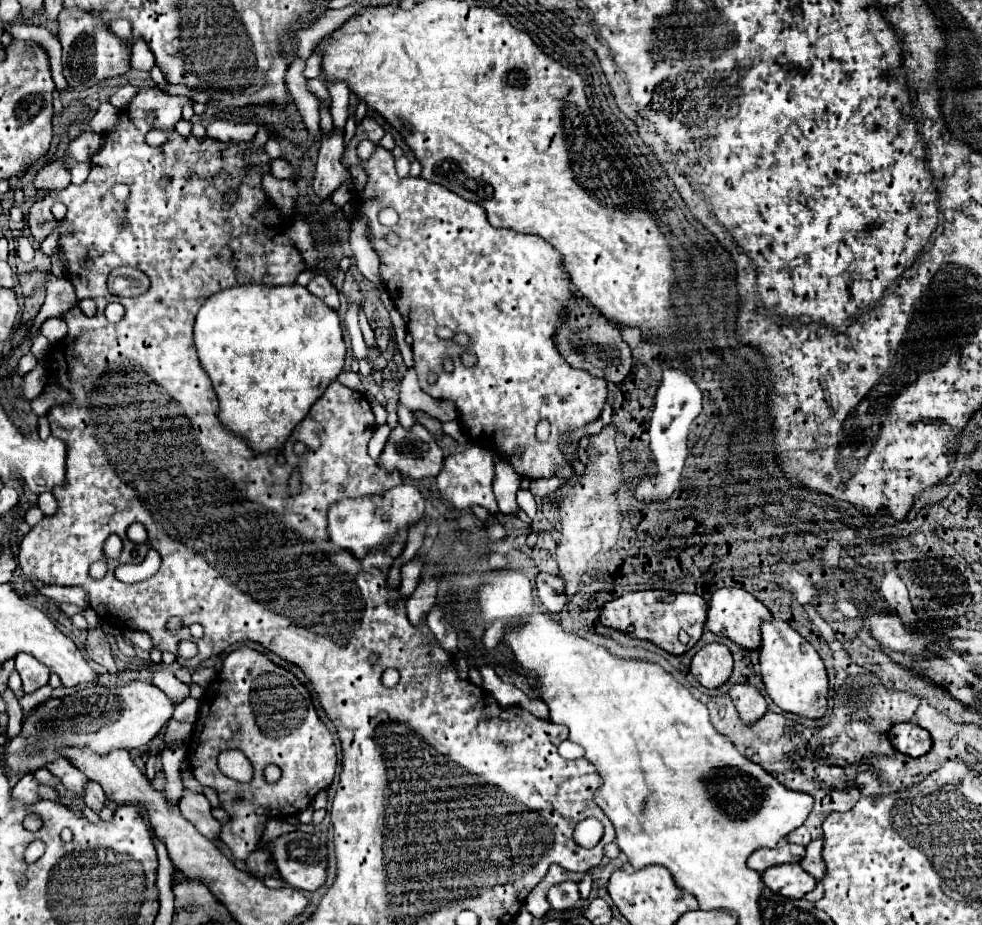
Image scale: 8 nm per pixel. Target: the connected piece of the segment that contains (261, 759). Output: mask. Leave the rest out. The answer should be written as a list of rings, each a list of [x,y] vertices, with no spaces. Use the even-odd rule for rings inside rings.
[[[246,646],[224,658],[224,666],[210,684],[210,690],[204,692],[202,704],[190,738],[188,760],[196,780],[218,792],[220,806],[230,816],[222,826],[222,842],[232,850],[234,858],[246,860],[248,854],[258,848],[268,820],[298,816],[312,804],[320,790],[326,790],[332,784],[336,770],[332,734],[318,718],[310,692],[298,678]],[[230,748],[244,752],[252,762],[254,776],[250,784],[230,780],[218,770],[218,754]],[[268,764],[276,764],[282,770],[276,784],[264,780],[264,768]],[[236,796],[242,796],[242,800],[236,802]]]

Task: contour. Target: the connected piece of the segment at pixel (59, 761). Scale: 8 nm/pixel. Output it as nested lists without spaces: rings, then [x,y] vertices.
[[[56,758],[56,762],[50,762],[46,768],[64,784],[64,788],[68,792],[72,792],[76,796],[82,792],[84,784],[86,784],[86,776],[80,770],[76,770],[66,758]]]

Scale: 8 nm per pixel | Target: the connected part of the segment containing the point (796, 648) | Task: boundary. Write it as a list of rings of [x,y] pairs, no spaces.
[[[772,620],[762,626],[762,648],[760,648],[762,680],[772,702],[784,712],[818,720],[824,716],[828,706],[828,676],[818,652],[786,622]]]

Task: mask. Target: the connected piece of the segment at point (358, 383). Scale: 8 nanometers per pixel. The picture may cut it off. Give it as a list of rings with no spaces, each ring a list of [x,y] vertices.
[[[342,372],[342,374],[338,376],[338,382],[342,382],[344,386],[348,386],[348,388],[352,388],[352,390],[366,392],[366,388],[362,386],[362,380],[360,380],[360,376],[358,376],[358,374],[354,374],[354,372]]]

